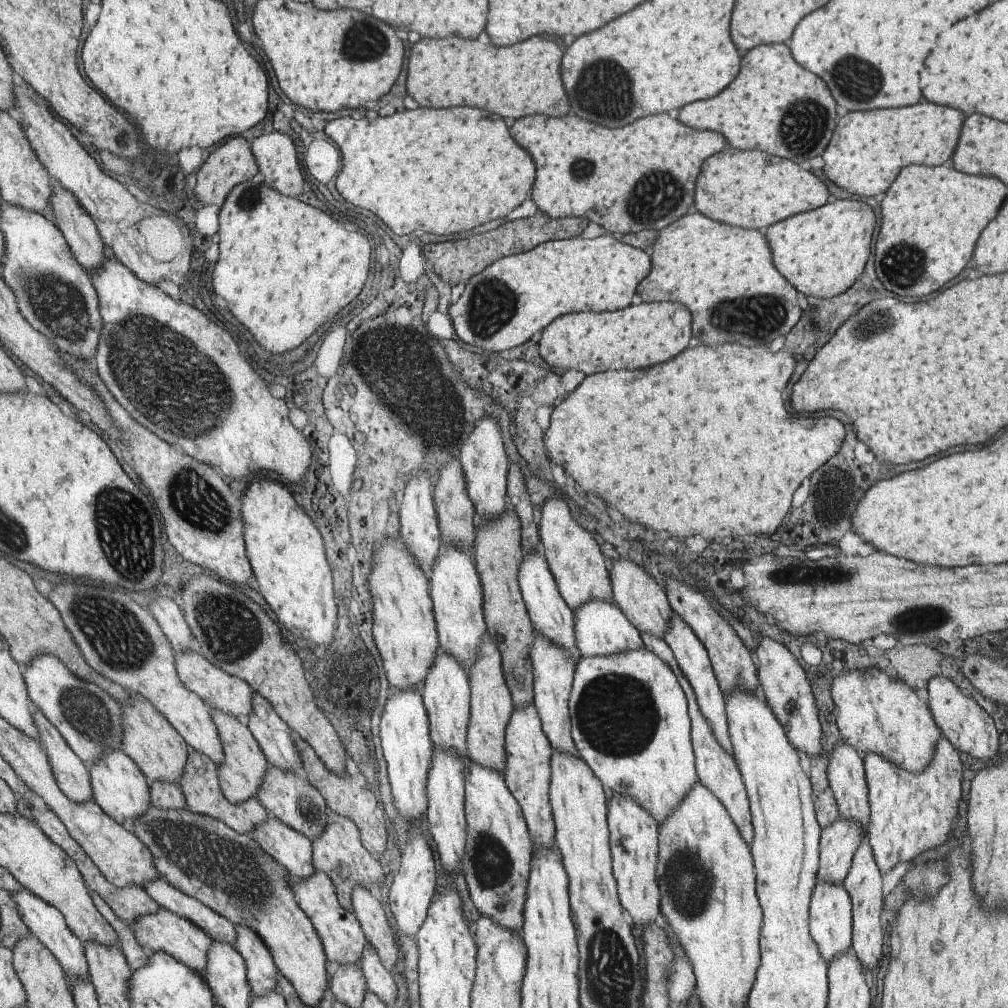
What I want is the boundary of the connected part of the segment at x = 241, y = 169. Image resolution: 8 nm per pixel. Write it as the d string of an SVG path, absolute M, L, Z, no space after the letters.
M236 137L228 140L226 144L222 144L217 150L206 158L206 161L198 169L196 174L196 186L194 188L194 196L198 206L211 207L222 206L225 200L230 195L230 190L233 190L237 184L250 181L258 174L257 161L254 160L252 144L244 137Z

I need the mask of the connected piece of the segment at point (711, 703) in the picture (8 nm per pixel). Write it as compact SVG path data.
M677 614L674 619L671 619L671 626L667 634L663 636L663 639L672 649L673 655L677 657L677 663L680 665L681 671L685 673L686 680L689 680L689 683L692 685L702 714L709 721L710 728L713 729L714 738L727 753L733 756L733 744L729 732L726 700L724 699L726 696L722 692L716 673L713 671L708 649L702 644L702 641L697 637L693 629L678 617Z

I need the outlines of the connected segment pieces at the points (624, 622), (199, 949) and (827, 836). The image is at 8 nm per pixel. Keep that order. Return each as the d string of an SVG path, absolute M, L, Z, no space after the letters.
M593 600L578 607L575 612L578 612L577 647L582 657L607 657L637 651L645 646L644 638L637 627L615 602Z
M158 907L154 912L140 915L126 922L132 929L134 936L148 952L164 951L170 953L182 964L188 965L193 971L202 974L208 966L209 948L212 947L212 937L205 929L195 925L192 921L177 915L174 911Z
M840 816L834 824L821 829L817 884L843 884L864 836L861 825Z

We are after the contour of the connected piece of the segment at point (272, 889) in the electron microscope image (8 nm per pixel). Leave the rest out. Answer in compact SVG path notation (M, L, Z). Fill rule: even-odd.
M150 805L147 813L140 815L133 822L132 828L132 832L145 843L146 848L149 848L150 854L153 856L154 866L157 868L157 873L160 877L166 879L172 886L180 889L183 893L188 894L188 896L197 898L200 902L203 902L208 906L208 908L211 908L212 911L227 918L232 924L244 925L251 928L268 946L269 951L273 955L273 961L277 965L277 969L293 984L293 987L298 992L298 996L301 997L301 1000L310 1007L318 1006L322 1002L326 995L326 987L328 987L330 977L325 969L327 959L324 945L321 943L320 934L317 932L317 929L309 917L306 916L306 913L301 909L301 905L297 903L293 888L289 885L290 880L288 880L287 870L275 861L274 857L270 856L269 853L257 843L252 834L242 835L234 829L231 829L225 821L216 820L214 817L208 815L193 813L188 808L159 809L154 805Z

